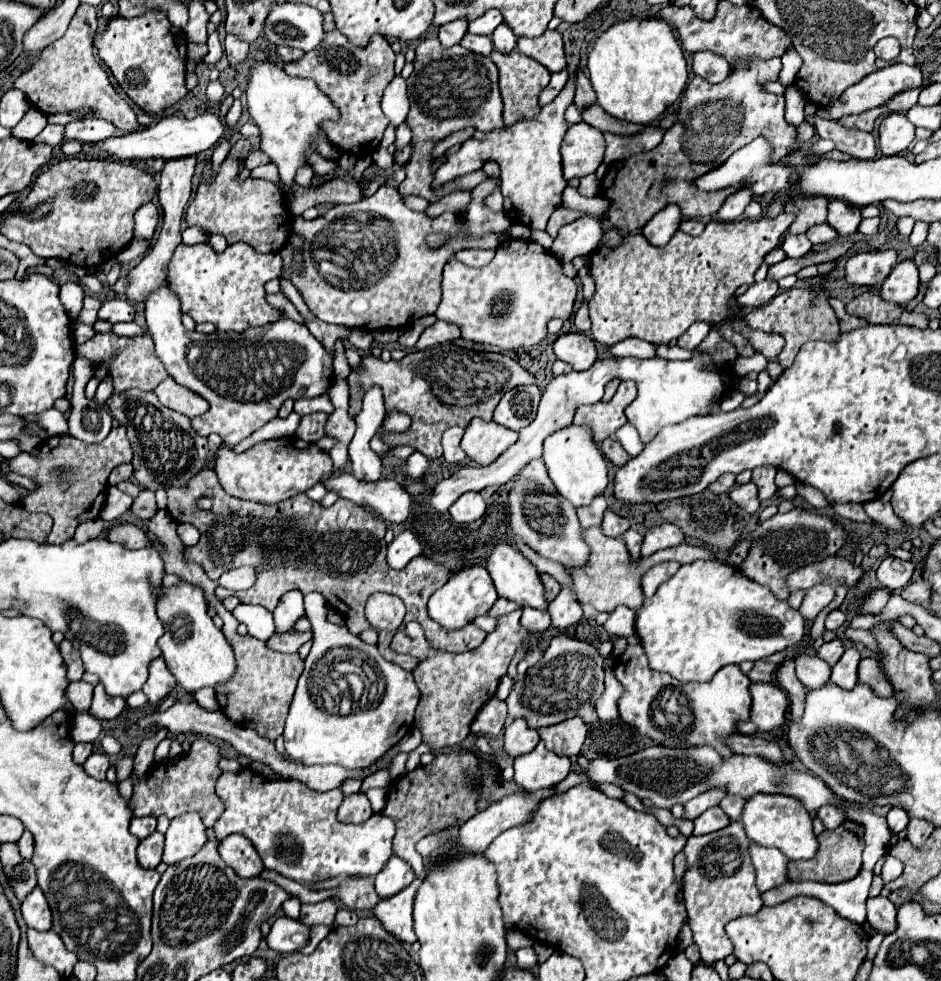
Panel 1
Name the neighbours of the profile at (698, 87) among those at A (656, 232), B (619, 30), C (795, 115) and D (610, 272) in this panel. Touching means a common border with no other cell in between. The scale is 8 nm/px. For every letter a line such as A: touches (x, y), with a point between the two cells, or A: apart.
A: touches (662, 209)
B: touches (684, 91)
C: touches (784, 113)
D: touches (631, 233)

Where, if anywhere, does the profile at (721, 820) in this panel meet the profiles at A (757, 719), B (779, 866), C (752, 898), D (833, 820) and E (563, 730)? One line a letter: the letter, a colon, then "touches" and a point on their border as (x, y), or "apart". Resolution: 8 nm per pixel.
A: apart
B: apart
C: touches (713, 831)
D: apart
E: apart

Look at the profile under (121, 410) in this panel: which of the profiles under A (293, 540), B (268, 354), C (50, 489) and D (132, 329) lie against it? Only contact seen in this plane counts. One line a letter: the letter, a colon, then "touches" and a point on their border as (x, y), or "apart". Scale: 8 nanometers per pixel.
A: touches (188, 481)
B: touches (195, 430)
C: touches (128, 438)
D: apart

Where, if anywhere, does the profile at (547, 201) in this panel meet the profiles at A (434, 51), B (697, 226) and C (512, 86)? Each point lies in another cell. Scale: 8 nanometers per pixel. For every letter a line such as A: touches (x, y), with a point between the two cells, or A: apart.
A: touches (452, 179)
B: apart
C: touches (526, 119)

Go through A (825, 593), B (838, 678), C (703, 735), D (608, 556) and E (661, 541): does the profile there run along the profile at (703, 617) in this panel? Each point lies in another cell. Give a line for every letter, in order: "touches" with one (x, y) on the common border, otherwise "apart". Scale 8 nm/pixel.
A: touches (801, 615)
B: apart
C: touches (676, 677)
D: touches (701, 559)
E: apart

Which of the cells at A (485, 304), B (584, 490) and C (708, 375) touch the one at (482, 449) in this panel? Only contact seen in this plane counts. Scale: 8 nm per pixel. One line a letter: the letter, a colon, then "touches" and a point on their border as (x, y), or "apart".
A: apart
B: apart
C: touches (500, 453)

